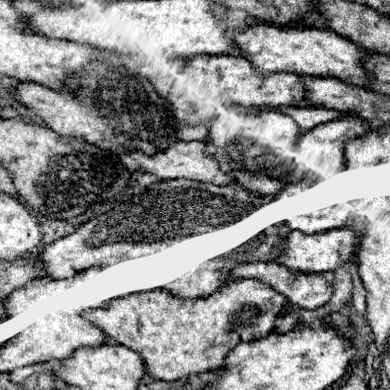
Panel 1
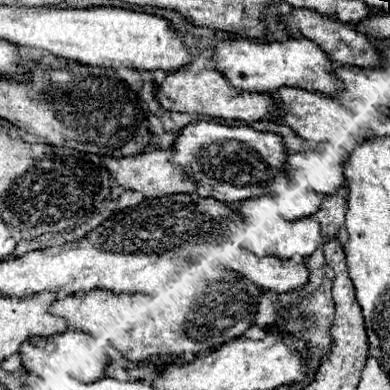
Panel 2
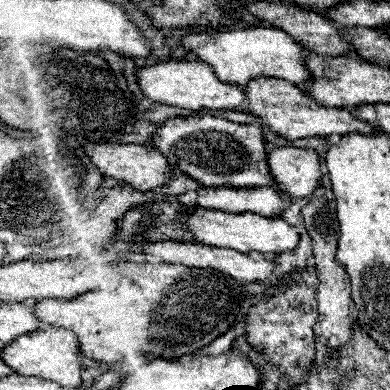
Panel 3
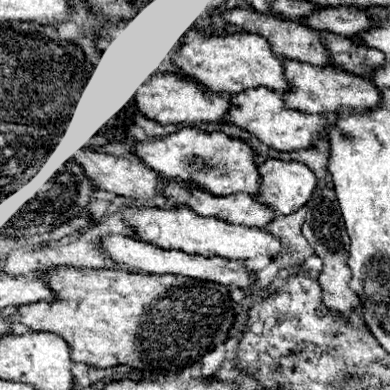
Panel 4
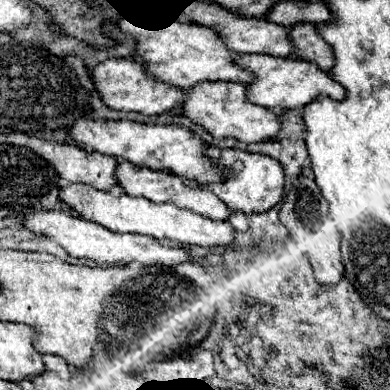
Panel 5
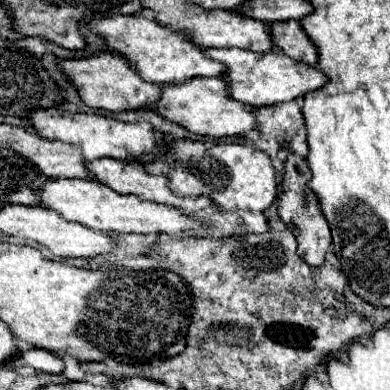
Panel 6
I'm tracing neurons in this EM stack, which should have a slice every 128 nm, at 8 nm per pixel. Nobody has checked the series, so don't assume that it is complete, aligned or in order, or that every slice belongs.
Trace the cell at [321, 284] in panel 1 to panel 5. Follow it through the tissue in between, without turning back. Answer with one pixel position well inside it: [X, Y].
[86, 241]

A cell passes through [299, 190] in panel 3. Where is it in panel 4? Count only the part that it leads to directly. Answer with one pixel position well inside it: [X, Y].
[286, 187]

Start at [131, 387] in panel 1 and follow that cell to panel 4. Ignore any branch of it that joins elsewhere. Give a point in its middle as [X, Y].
[43, 361]

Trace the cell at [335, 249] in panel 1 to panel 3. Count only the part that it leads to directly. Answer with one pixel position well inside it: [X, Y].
[245, 232]

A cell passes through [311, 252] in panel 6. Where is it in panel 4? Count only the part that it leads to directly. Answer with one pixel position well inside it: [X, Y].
[324, 228]

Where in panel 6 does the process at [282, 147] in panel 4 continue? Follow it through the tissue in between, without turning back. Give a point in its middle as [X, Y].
[200, 105]

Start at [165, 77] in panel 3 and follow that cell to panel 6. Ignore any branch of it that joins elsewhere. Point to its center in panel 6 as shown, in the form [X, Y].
[105, 83]

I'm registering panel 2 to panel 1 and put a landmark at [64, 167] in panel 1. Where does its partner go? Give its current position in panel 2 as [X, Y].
[59, 177]

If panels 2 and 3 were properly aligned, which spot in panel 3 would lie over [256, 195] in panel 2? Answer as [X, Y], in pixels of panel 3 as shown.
[258, 187]

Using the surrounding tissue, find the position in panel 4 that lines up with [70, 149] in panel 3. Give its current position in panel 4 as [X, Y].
[79, 159]

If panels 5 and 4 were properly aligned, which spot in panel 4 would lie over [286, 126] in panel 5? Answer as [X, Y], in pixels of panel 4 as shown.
[299, 131]

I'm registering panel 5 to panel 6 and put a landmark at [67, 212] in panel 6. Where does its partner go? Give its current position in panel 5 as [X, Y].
[62, 215]

